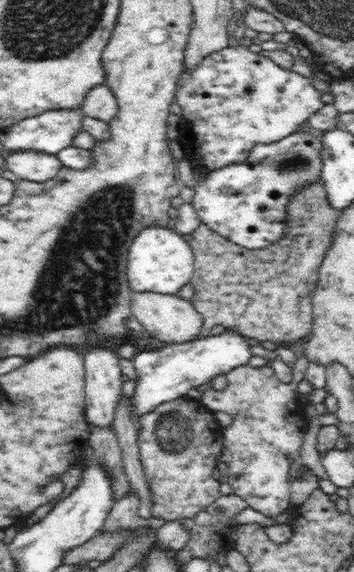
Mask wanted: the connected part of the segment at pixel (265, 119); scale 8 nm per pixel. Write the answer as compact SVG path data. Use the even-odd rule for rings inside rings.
M225 48L213 52L213 54L207 54L205 58L201 58L200 62L196 64L193 68L183 68L181 80L178 81L177 90L177 104L183 108L181 114L183 116L184 128L180 128L178 131L178 141L186 149L186 155L188 160L192 163L192 167L199 168L202 172L206 174L214 171L215 169L221 168L222 166L227 166L228 164L243 162L249 152L253 150L253 146L257 144L271 144L271 142L279 142L292 134L297 132L297 129L303 124L307 123L307 120L316 114L323 108L323 102L321 102L321 93L313 87L311 80L305 78L297 72L292 72L290 70L283 69L278 63L269 60L269 57L259 56L259 53L253 54L249 52L248 48Z

